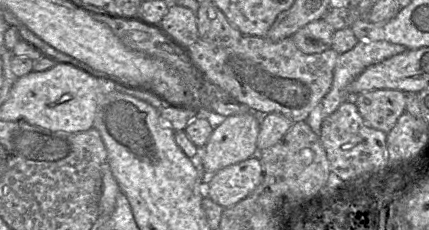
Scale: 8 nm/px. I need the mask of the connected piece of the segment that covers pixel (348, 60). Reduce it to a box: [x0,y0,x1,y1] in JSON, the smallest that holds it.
[306,40,407,137]

